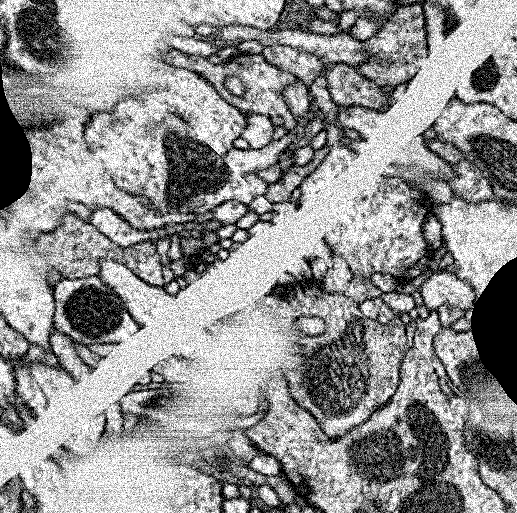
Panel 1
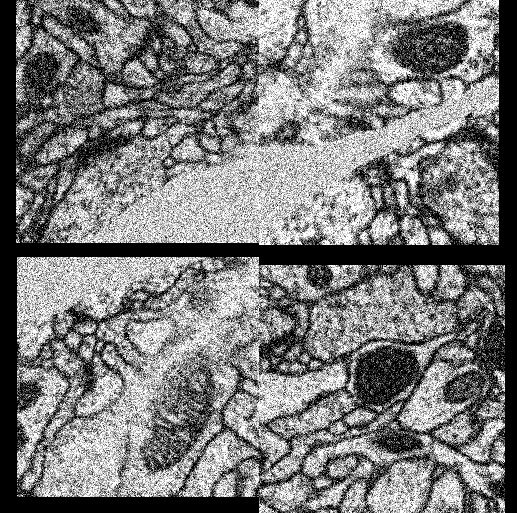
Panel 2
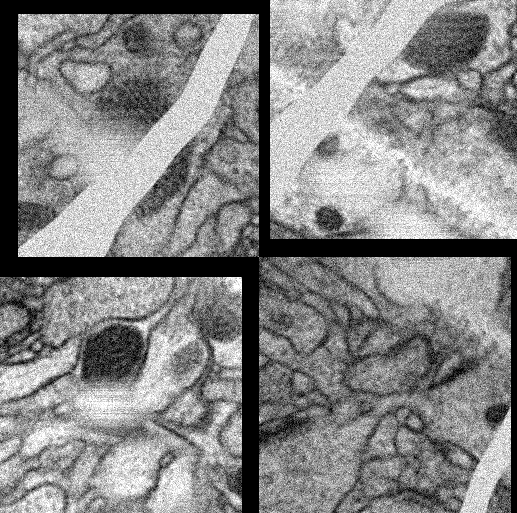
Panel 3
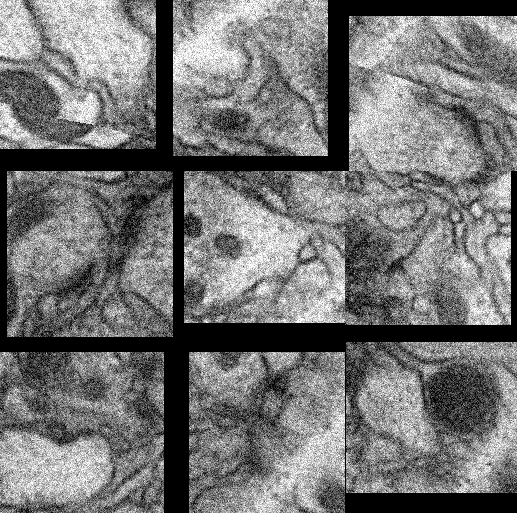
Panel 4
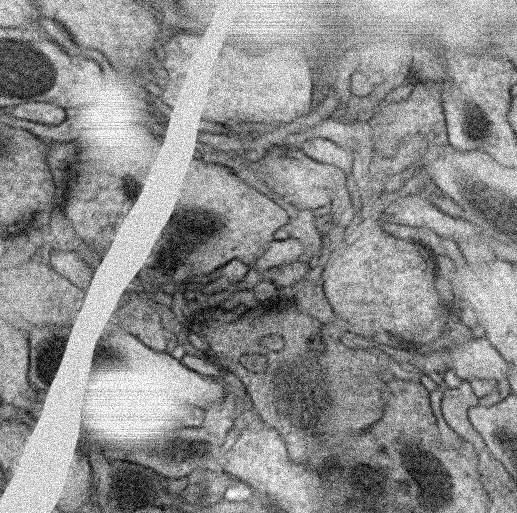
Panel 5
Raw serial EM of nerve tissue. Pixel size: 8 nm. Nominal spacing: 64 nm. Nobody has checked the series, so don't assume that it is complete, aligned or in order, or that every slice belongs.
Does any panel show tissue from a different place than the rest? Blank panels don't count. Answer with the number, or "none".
none

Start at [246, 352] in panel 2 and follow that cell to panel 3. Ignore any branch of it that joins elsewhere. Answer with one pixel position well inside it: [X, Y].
[244, 115]

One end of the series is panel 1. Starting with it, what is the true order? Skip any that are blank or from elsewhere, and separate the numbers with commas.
1, 5, 4, 3, 2

